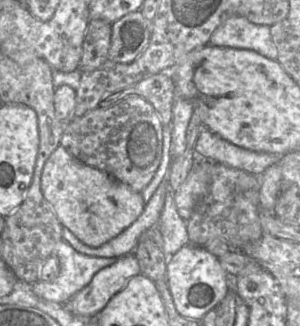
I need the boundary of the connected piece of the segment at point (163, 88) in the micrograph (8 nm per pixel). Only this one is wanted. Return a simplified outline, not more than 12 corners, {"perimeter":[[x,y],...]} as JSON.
{"perimeter":[[163,73],[148,76],[104,98],[107,108],[130,95],[148,101],[163,125],[172,122],[174,82]]}

